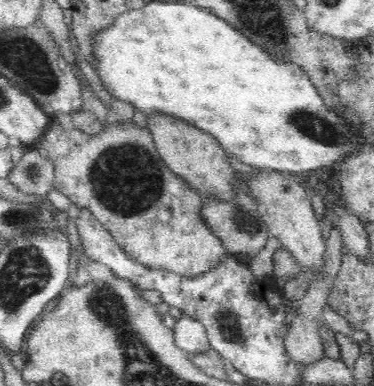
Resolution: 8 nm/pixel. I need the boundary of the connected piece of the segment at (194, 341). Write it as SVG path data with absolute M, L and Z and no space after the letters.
M182 315L173 330L175 343L188 353L205 353L210 348L205 327L198 320Z

